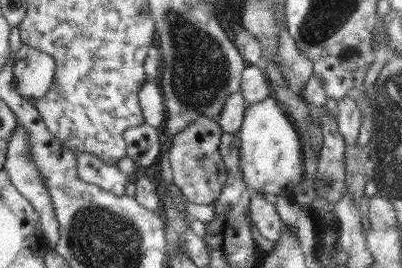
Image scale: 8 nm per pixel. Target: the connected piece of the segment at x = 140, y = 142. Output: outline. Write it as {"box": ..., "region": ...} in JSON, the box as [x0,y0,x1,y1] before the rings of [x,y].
{"box":[123,124,161,167],"region":[[[146,124],[127,128],[123,139],[127,146],[127,157],[132,158],[137,166],[149,167],[156,162],[160,154],[161,130]]]}

